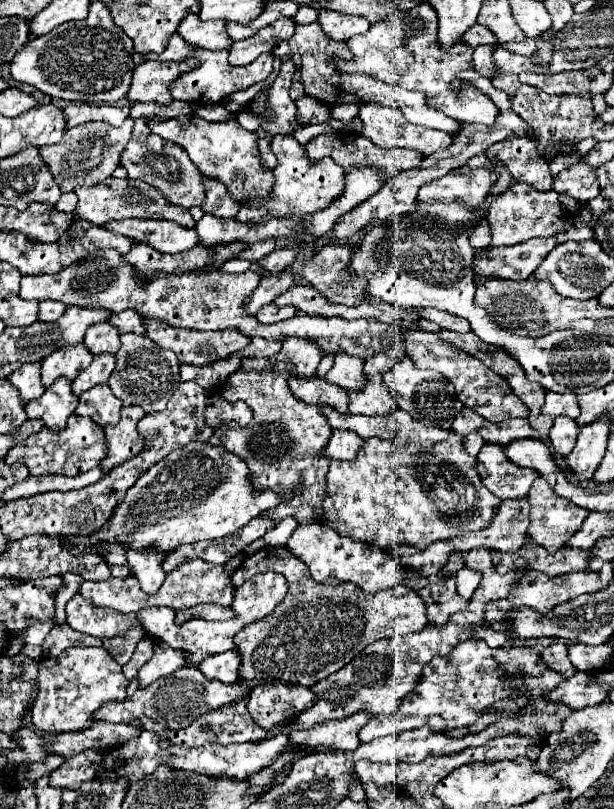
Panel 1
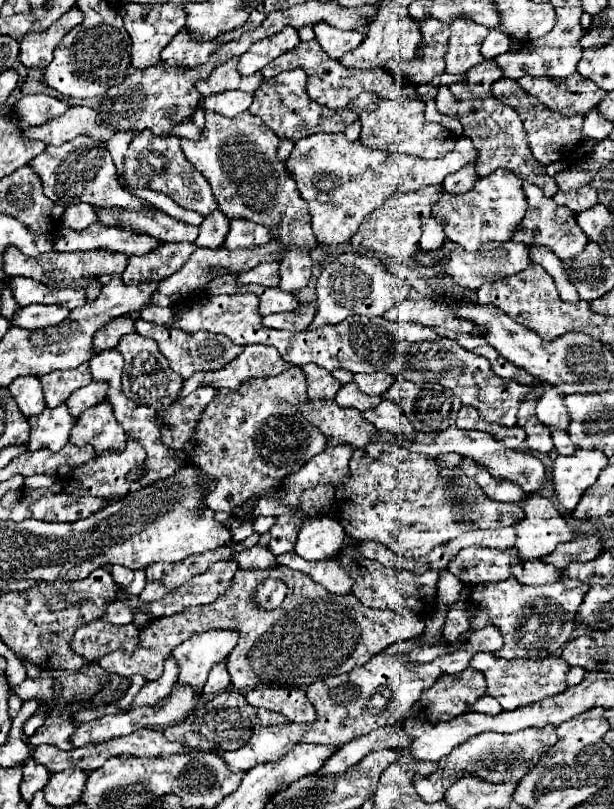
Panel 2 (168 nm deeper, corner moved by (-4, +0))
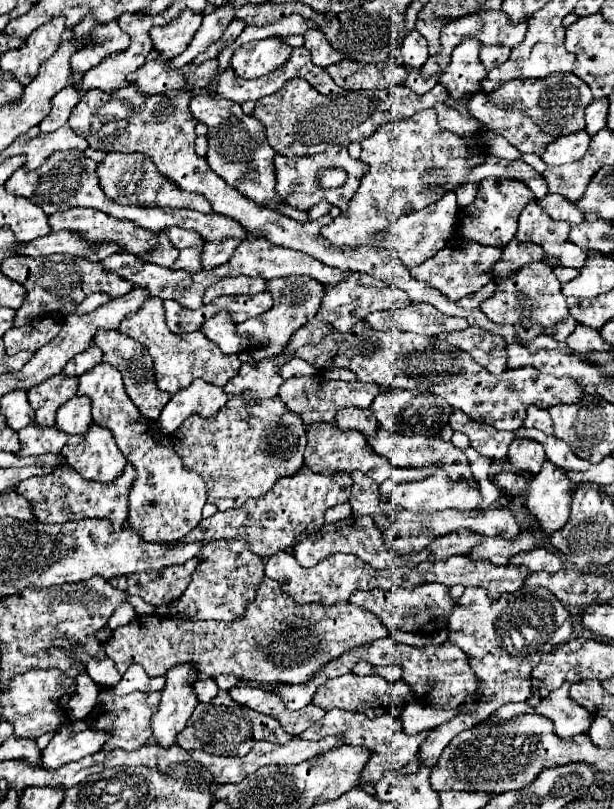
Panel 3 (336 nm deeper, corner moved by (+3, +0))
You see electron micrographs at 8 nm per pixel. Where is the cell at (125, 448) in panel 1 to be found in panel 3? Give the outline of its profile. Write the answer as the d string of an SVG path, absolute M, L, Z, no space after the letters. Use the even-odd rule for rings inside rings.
M127 463L123 473L115 481L101 483L83 479L73 467L61 465L57 471L49 475L29 477L27 481L21 481L15 489L21 491L33 503L33 509L37 511L37 521L41 523L67 523L85 517L105 517L111 519L113 527L121 527L127 521L127 495L135 475L135 467Z

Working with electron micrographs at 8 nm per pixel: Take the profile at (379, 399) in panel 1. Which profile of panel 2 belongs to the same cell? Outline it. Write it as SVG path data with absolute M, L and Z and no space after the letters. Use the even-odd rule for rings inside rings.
M382 399L382 403L376 409L364 411L362 417L368 423L372 423L378 431L388 431L388 433L394 433L394 435L404 435L408 441L416 439L414 427L408 423L408 419L398 409L398 405L388 401L388 399Z

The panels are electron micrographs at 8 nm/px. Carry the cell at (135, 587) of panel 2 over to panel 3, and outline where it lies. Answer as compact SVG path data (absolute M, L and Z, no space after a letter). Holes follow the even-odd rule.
M129 595L127 602L134 607L138 616L154 614L154 607L148 603L145 603L139 596Z

